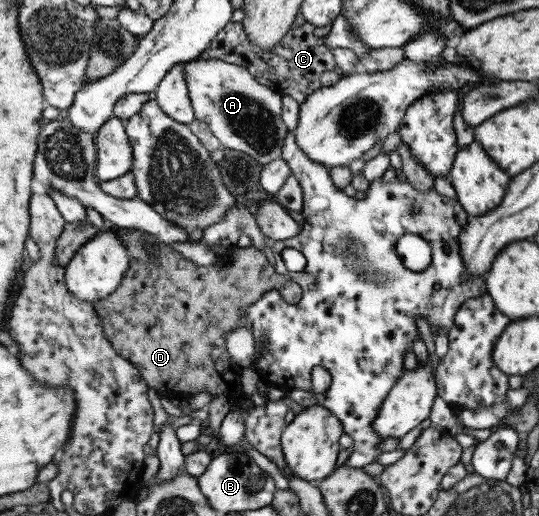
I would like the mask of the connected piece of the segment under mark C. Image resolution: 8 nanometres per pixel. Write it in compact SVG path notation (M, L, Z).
M229 21L222 30L217 32L209 48L201 51L198 60L216 59L226 61L228 64L235 64L251 72L255 82L271 88L271 91L278 93L281 97L289 96L301 104L315 90L320 87L319 77L325 71L336 72L331 51L323 44L323 37L317 38L313 34L313 24L304 21L301 26L293 26L285 32L285 36L275 44L275 48L259 50L257 46L249 48L247 36L241 28L242 22Z

